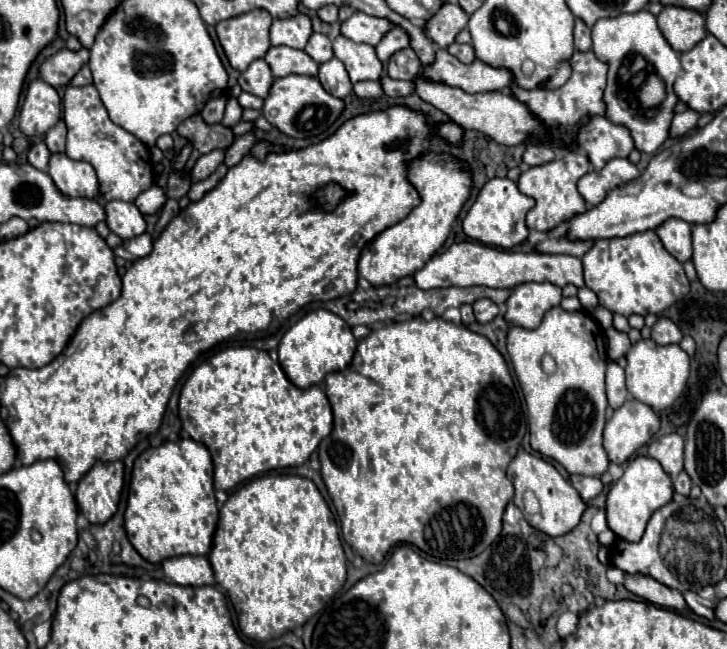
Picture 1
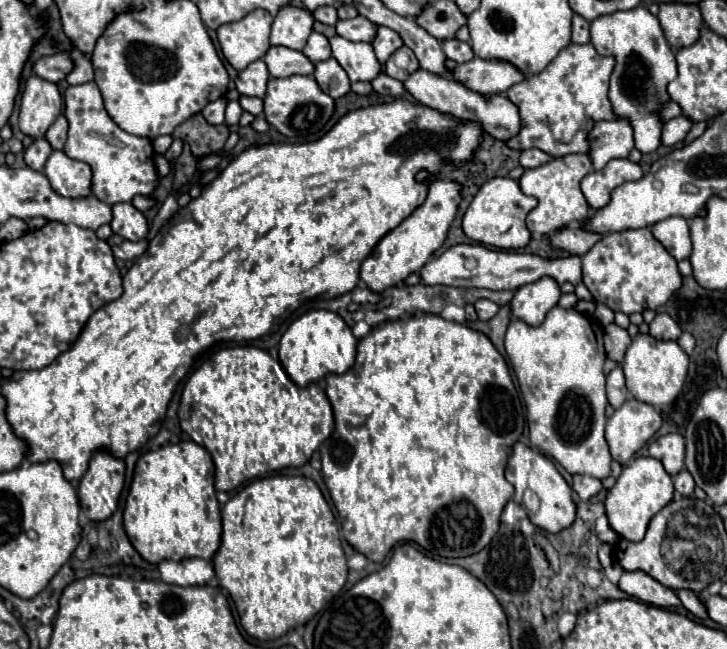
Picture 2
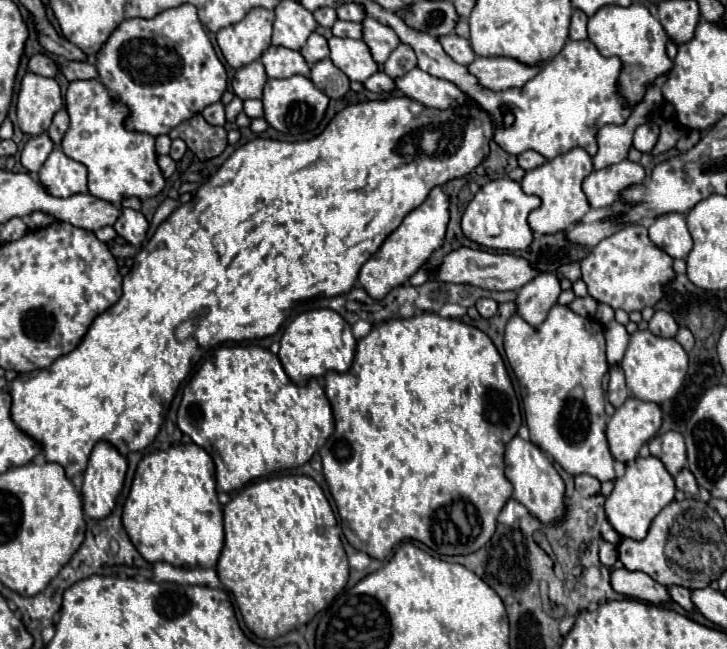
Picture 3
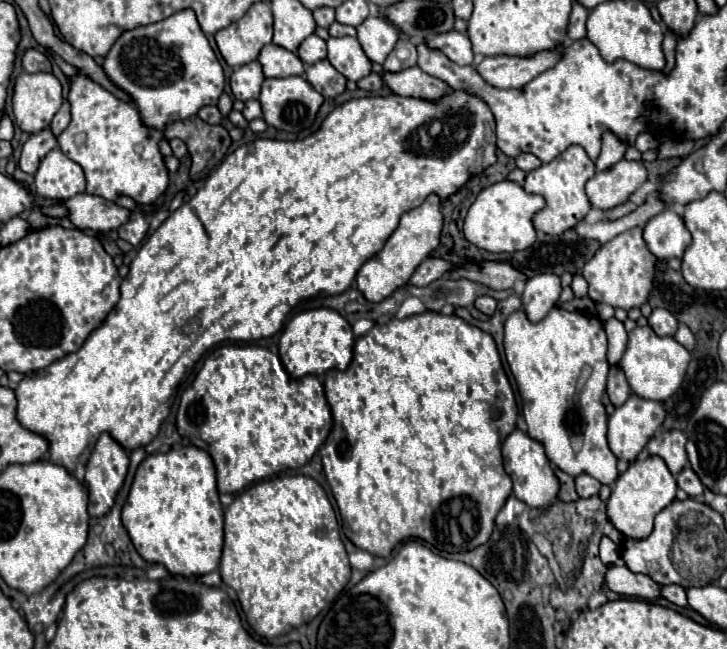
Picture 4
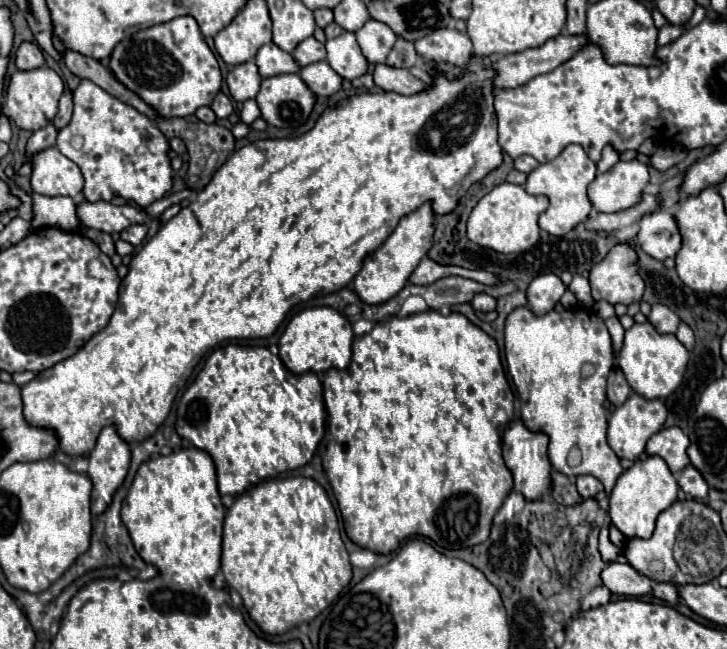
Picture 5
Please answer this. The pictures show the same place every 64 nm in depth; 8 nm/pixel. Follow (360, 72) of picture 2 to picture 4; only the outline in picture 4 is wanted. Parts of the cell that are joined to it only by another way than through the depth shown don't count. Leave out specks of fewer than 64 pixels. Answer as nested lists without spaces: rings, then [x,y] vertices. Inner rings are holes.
[[[354,36],[328,38],[326,44],[328,44],[328,62],[348,80],[356,82],[372,72],[372,62],[362,52]]]

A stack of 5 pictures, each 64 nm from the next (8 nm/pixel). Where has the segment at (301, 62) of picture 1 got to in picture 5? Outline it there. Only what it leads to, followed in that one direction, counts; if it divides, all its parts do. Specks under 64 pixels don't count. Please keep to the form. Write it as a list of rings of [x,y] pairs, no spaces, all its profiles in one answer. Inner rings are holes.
[[[264,44],[258,54],[256,54],[256,66],[262,78],[268,76],[278,76],[278,74],[288,74],[288,72],[298,72],[298,64],[296,60],[284,52],[282,48],[278,48],[276,44]]]

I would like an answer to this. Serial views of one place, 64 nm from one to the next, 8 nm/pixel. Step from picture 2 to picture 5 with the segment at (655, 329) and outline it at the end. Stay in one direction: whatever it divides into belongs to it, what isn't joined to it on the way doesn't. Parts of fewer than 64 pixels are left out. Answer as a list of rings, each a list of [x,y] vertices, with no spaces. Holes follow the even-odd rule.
[[[654,304],[652,306],[652,312],[648,316],[648,322],[660,332],[660,334],[674,334],[678,324],[680,324],[680,318],[664,304]]]

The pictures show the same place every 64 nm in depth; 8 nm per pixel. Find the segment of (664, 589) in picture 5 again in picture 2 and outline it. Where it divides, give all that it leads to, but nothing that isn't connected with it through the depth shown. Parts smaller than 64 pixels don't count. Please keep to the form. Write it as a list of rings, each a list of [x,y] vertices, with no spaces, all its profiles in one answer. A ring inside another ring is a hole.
[[[678,590],[676,596],[682,600],[682,606],[684,606],[686,610],[690,610],[694,616],[706,618],[706,610],[704,610],[702,602],[698,600],[698,596],[696,596],[692,590]]]

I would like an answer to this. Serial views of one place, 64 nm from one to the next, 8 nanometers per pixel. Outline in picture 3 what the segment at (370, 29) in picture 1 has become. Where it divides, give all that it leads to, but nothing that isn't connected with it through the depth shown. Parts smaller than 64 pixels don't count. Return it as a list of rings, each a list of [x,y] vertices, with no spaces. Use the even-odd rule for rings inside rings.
[[[336,20],[336,22],[334,22],[334,26],[332,26],[332,34],[334,34],[334,36],[340,36],[340,38],[356,38],[356,40],[362,38],[360,24],[342,22],[342,20]]]

